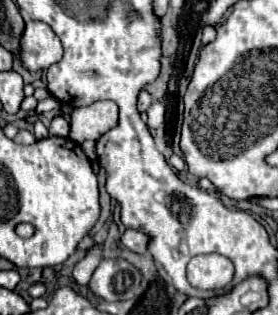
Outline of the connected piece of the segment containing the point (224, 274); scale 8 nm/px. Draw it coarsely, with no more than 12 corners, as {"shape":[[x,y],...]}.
{"shape":[[217,253],[197,255],[187,279],[197,289],[223,289],[233,263]]}

